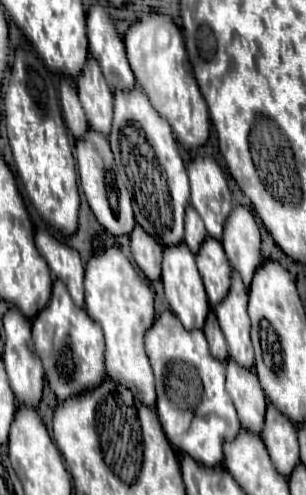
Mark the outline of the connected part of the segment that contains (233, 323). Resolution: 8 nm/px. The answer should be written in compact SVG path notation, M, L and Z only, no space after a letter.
M234 272L232 274L232 288L230 288L228 296L224 298L224 302L214 308L214 314L218 318L222 332L224 332L224 338L228 342L228 358L238 362L242 368L252 368L254 366L254 352L252 352L252 342L250 342L250 318L248 318L246 306L248 306L248 286L244 286L240 276Z

